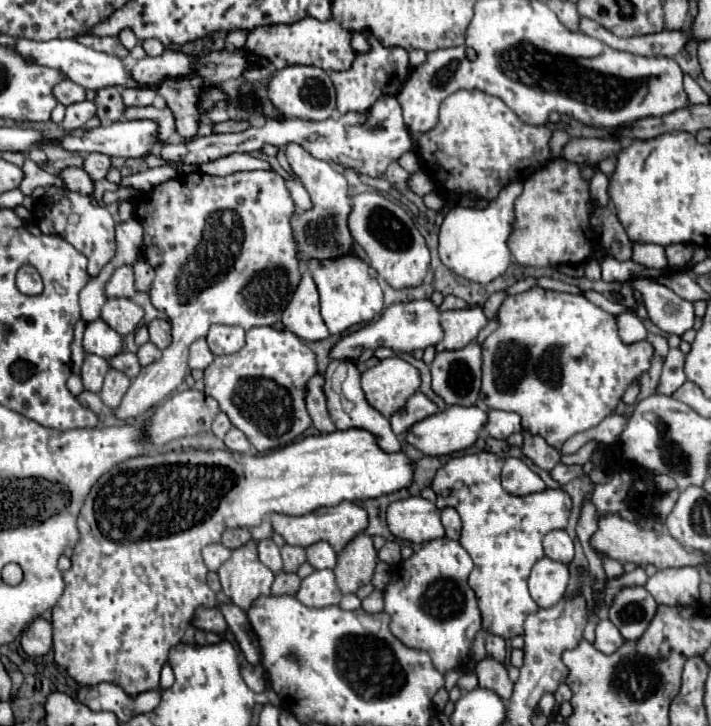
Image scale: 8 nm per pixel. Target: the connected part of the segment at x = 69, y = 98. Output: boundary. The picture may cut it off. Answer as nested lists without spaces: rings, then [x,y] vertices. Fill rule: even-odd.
[[[64,79],[62,83],[58,83],[54,87],[54,97],[62,105],[72,105],[72,103],[84,101],[84,87],[80,87],[80,85]]]

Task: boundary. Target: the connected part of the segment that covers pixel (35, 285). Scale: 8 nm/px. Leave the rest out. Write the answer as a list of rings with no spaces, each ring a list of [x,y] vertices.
[[[22,265],[16,275],[16,285],[24,295],[38,295],[42,293],[42,277],[32,265]]]

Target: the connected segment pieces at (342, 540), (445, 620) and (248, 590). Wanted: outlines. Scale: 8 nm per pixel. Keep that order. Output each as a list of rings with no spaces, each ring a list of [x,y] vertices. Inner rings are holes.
[[[338,503],[338,507],[318,507],[318,511],[312,511],[310,515],[300,515],[300,517],[272,513],[270,519],[272,519],[272,529],[278,535],[282,535],[288,545],[310,547],[318,541],[326,541],[334,547],[336,553],[340,553],[356,535],[364,533],[368,527],[368,513],[356,503]]]
[[[442,509],[442,525],[446,537],[422,545],[410,559],[392,569],[392,579],[384,589],[384,611],[392,617],[390,631],[406,647],[426,651],[440,673],[464,669],[470,661],[470,649],[476,633],[482,629],[476,595],[468,585],[472,559],[468,551],[456,543],[460,539],[460,517],[456,509]]]
[[[254,541],[234,549],[218,575],[224,595],[242,611],[248,611],[260,595],[270,595],[270,587],[274,583],[274,573],[260,563]]]

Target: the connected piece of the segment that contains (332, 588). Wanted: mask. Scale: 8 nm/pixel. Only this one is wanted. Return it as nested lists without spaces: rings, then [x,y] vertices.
[[[322,569],[322,571],[314,571],[306,579],[302,579],[302,585],[296,593],[296,599],[300,603],[304,603],[306,607],[338,605],[342,599],[342,593],[336,585],[334,571]]]

